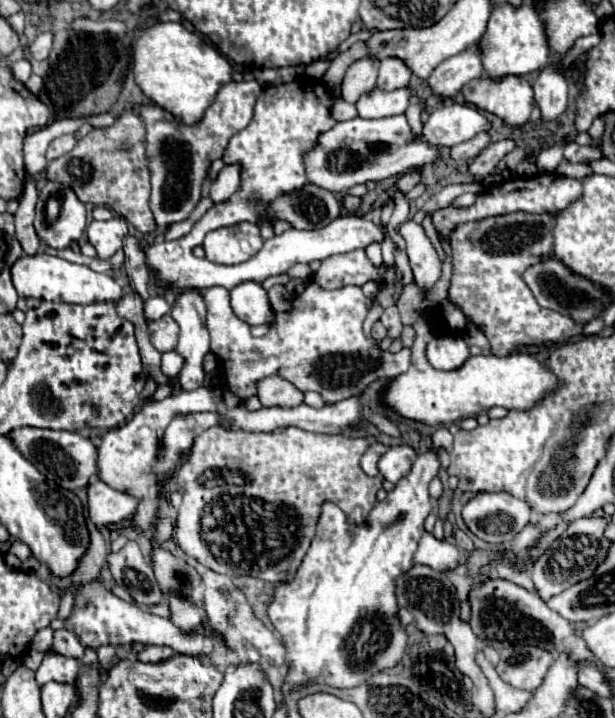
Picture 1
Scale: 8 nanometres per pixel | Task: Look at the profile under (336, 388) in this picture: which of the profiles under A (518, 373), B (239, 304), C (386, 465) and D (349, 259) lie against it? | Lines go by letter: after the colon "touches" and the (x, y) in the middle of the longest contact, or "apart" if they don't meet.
A: touches (408, 367)
B: touches (235, 313)
C: apart
D: touches (334, 289)

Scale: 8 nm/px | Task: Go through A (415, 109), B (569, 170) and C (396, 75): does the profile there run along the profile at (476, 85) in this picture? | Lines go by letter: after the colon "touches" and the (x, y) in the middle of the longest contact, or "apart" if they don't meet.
A: apart
B: apart
C: apart

